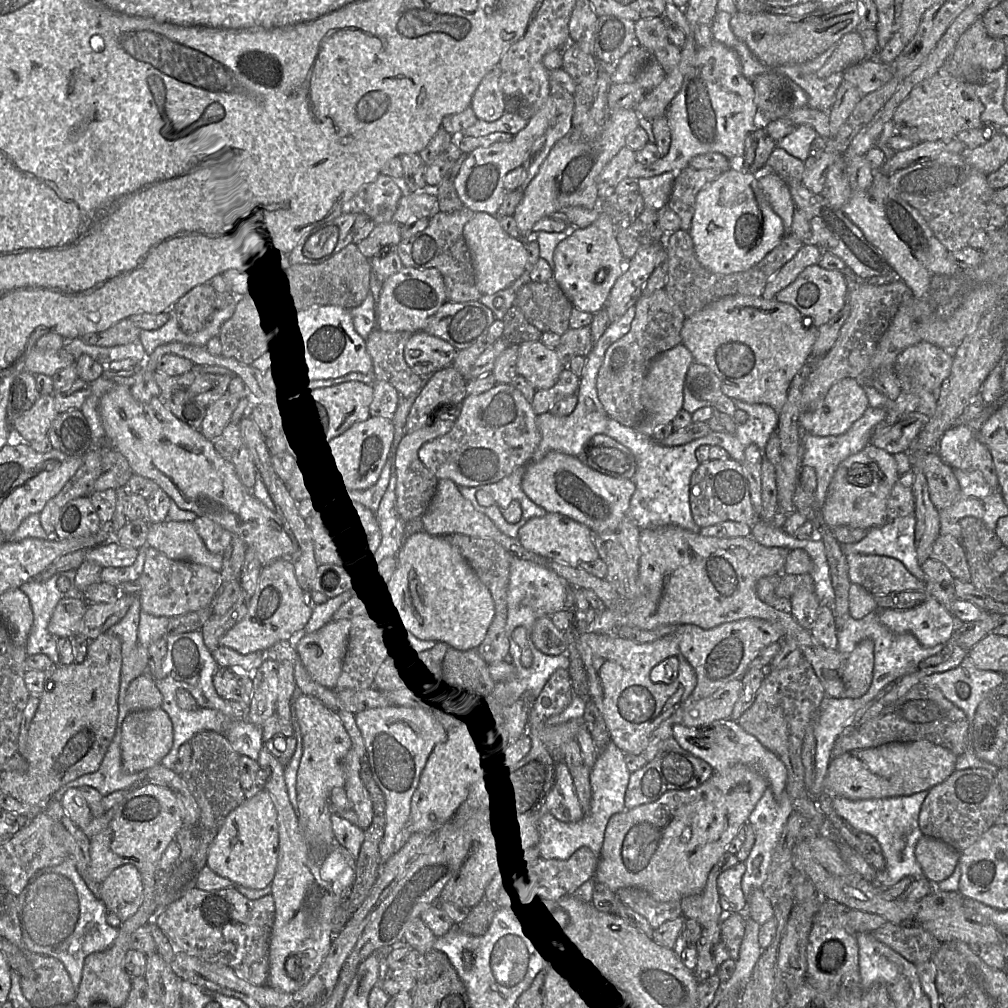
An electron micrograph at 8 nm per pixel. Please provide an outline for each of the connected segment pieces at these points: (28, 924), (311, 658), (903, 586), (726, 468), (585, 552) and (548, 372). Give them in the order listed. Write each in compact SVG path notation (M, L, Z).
M70 858L59 865L37 871L17 896L17 911L24 946L33 953L51 956L61 961L76 989L81 982L85 959L92 953L108 949L119 934L119 928L107 923L108 909L90 890L79 874L75 861Z
M331 620L319 630L294 638L294 646L309 675L317 683L335 689L342 671L351 620Z
M846 555L848 577L872 595L925 590L925 583L912 575L897 559L880 555Z
M732 458L710 459L697 467L690 479L689 503L693 520L701 528L724 521L745 523L752 527L760 519L751 502L743 466Z
M548 513L543 517L530 519L519 529L517 539L525 549L541 557L570 567L578 567L582 562L591 562L599 559L592 533L587 526L567 516Z
M541 341L519 345L518 375L525 378L535 390L553 387L564 369L556 350Z

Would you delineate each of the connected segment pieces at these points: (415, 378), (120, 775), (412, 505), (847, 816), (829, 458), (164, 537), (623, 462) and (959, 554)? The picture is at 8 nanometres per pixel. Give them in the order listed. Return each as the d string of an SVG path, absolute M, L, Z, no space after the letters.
M375 328L366 340L375 379L392 385L402 399L416 398L428 378L414 373L405 361L404 348L411 335Z
M121 728L116 729L112 743L108 748L100 768L96 772L83 775L69 782L56 792L53 798L61 801L67 790L80 787L94 788L105 797L116 791L129 791L142 784L143 775L141 773L130 774L123 769L121 731Z
M450 406L452 409L440 415L432 424L419 430L406 433L398 445L395 457L396 476L396 511L405 523L420 518L427 510L437 488L436 476L421 462L418 456L419 449L426 443L448 433L460 415L460 406Z
M924 790L908 796L851 800L844 797L833 798L833 808L853 829L873 836L881 846L885 858L885 868L877 871L874 879L876 886L891 886L904 877L914 880L925 879L925 875L915 856L915 848L924 835L919 827L919 813L928 795Z
M868 407L866 412L858 419L845 433L837 436L814 436L802 434L802 458L803 466L813 467L816 471L817 485L815 498L819 503L819 509L825 501L829 484L838 468L850 456L863 450L873 437L875 428L879 426L887 417L888 411L885 408Z
M167 519L150 524L147 546L173 560L205 565L219 573L223 568L223 555L211 553L207 549L193 522Z
M607 434L594 435L577 458L604 475L632 479L636 471L633 453Z
M940 534L933 544L931 558L943 563L954 578L963 582L971 581L969 564L961 538Z

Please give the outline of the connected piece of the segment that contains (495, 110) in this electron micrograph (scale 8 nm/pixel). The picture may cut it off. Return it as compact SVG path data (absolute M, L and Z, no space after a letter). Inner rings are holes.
M493 67L482 79L471 100L478 120L493 122L506 111L506 99L500 87L501 69Z

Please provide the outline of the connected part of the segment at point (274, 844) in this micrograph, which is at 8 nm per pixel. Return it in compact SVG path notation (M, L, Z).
M261 791L225 819L208 850L207 865L217 875L250 889L271 886L279 862L279 824L272 796Z

